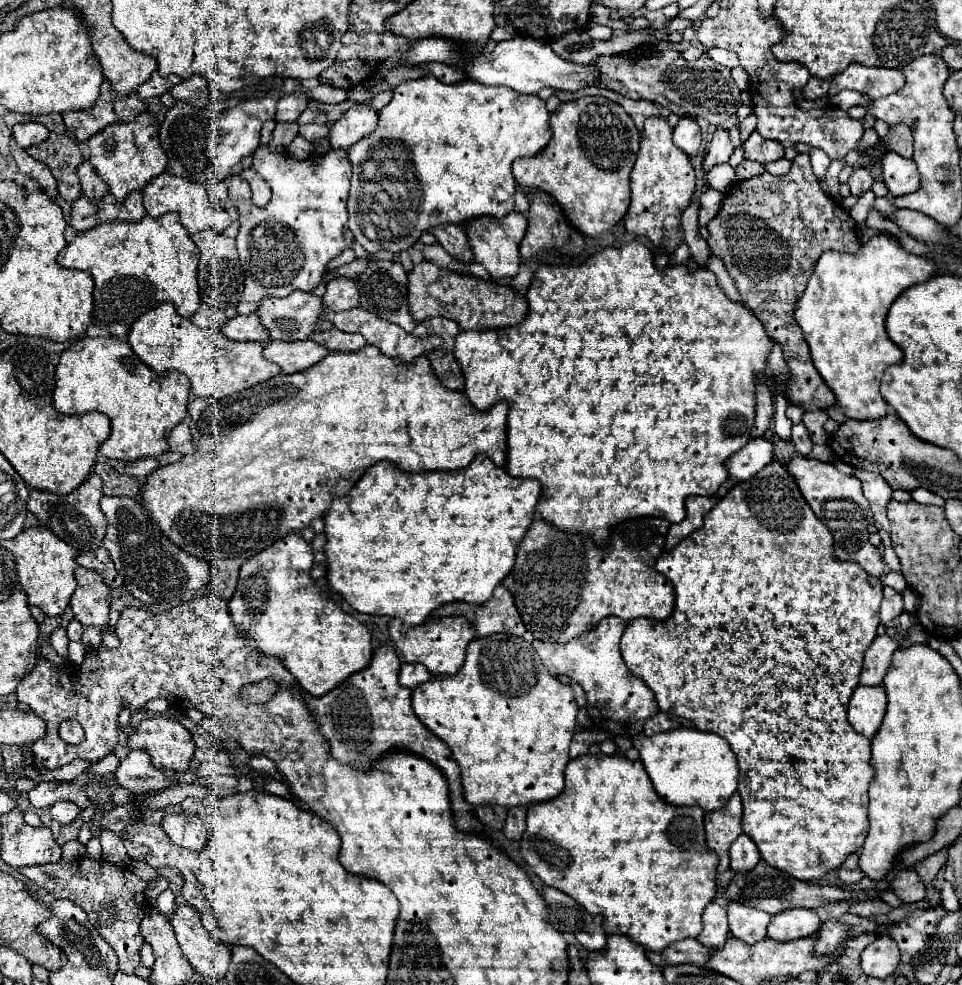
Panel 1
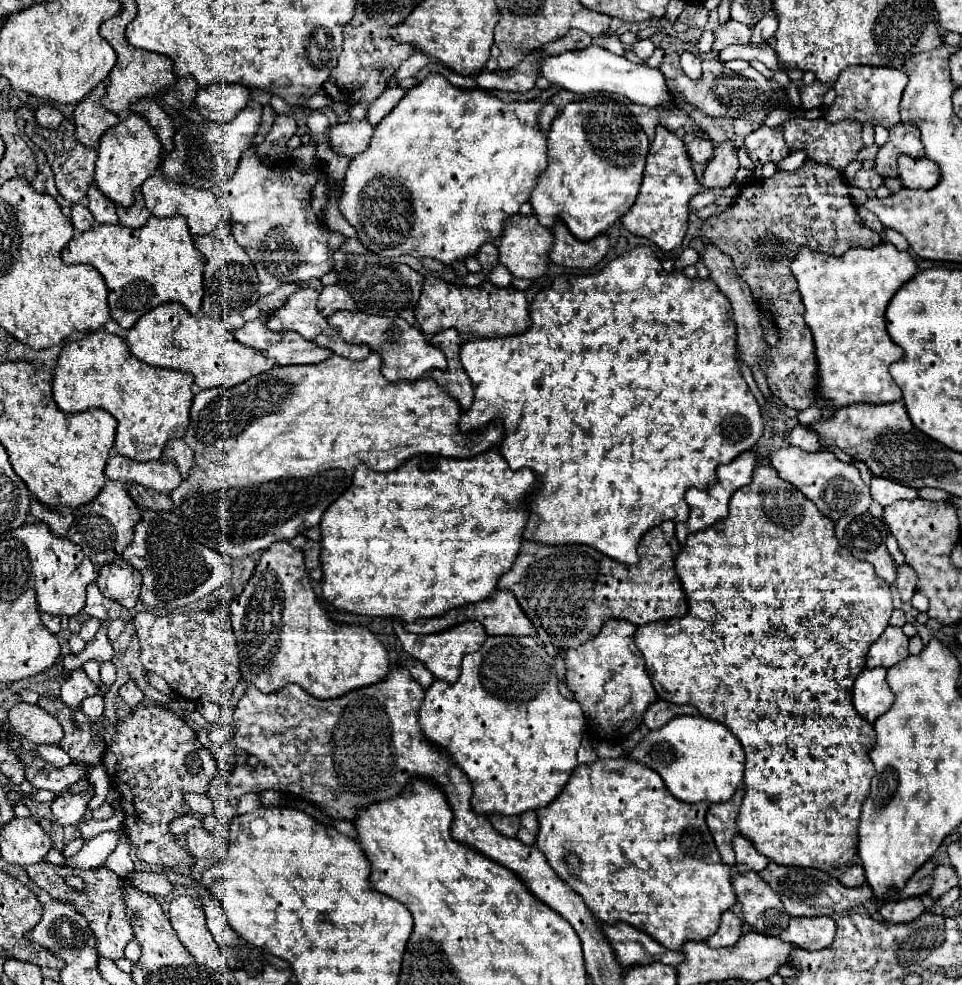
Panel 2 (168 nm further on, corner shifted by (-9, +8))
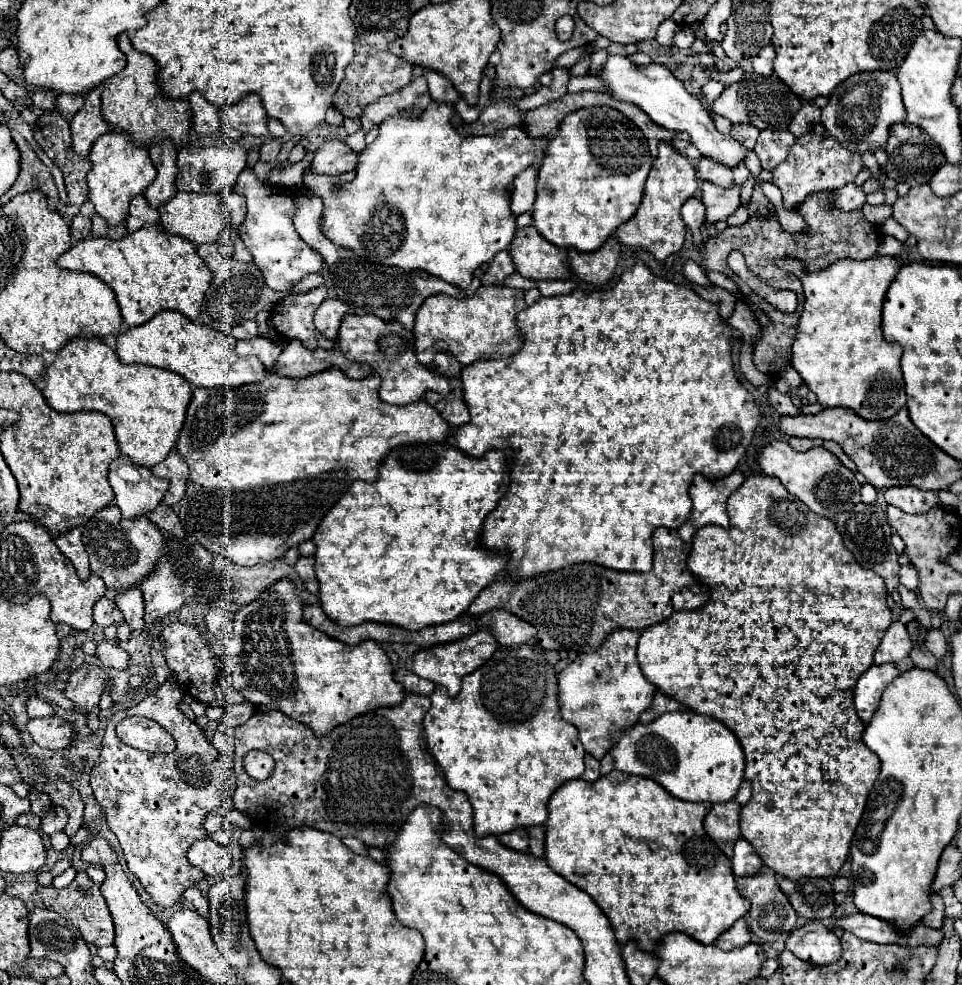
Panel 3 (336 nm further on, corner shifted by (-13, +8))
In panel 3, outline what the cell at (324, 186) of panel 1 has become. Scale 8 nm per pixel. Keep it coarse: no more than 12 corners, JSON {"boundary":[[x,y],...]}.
{"boundary":[[245,168],[241,240],[271,290],[323,270],[293,228],[295,196]]}

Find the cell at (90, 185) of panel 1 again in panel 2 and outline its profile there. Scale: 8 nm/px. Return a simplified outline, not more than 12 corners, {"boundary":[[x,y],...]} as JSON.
{"boundary":[[87,192],[87,206],[99,224],[119,224],[115,204],[97,192]]}

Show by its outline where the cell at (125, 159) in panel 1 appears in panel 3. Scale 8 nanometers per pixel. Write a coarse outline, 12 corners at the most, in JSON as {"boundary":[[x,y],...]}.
{"boundary":[[123,134],[89,154],[89,202],[117,226],[157,170]]}

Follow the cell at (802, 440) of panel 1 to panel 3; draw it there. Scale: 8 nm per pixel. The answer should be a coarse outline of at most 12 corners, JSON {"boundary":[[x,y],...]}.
{"boundary":[[791,438],[791,448],[805,452],[821,446],[819,438]]}

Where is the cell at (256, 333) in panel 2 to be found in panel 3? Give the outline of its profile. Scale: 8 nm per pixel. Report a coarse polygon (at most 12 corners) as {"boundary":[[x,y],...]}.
{"boundary":[[269,338],[239,340],[239,356],[257,356],[273,372],[281,352]]}

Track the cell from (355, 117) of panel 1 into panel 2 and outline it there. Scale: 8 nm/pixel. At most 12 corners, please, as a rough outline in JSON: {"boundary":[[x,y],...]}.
{"boundary":[[367,118],[331,126],[335,152],[353,158],[367,150],[375,126]]}

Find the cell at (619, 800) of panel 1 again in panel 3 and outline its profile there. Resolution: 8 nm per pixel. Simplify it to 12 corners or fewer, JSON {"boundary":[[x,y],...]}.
{"boundary":[[617,770],[549,800],[545,860],[619,944],[749,912],[683,802]]}

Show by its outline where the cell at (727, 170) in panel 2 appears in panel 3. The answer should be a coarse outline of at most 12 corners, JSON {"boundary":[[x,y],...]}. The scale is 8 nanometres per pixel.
{"boundary":[[705,182],[705,224],[727,220],[739,208],[741,188]]}

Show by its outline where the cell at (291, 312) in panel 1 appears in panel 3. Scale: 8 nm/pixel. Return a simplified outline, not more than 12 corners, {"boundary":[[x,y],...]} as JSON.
{"boundary":[[319,286],[287,296],[271,310],[275,330],[305,348],[331,350],[313,314],[327,298]]}

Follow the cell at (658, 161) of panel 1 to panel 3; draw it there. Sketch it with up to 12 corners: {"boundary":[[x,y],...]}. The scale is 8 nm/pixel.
{"boundary":[[659,144],[643,202],[617,228],[657,260],[685,240],[681,206],[699,180],[671,144]]}

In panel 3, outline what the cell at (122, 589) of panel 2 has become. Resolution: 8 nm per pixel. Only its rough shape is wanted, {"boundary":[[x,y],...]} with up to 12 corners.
{"boundary":[[135,586],[117,594],[131,630],[143,628],[143,594]]}

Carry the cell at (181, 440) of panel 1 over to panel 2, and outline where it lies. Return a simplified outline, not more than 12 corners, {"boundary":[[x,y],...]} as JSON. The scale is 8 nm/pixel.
{"boundary":[[183,438],[167,442],[161,460],[175,460],[181,476],[187,476],[195,452]]}

